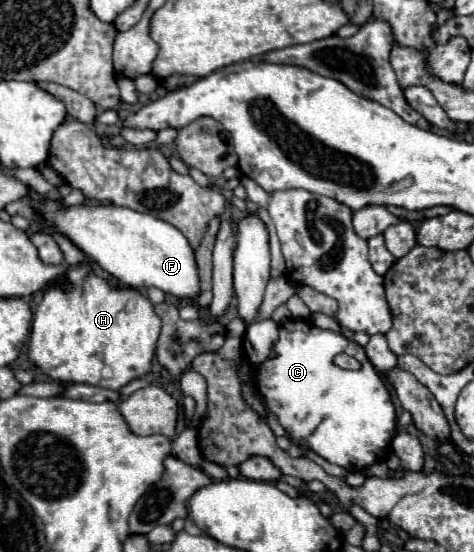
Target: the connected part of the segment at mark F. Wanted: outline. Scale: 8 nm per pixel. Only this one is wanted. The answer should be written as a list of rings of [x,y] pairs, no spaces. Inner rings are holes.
[[[46,202],[40,206],[40,212],[46,218],[46,232],[62,232],[68,236],[90,260],[94,260],[124,286],[154,286],[176,298],[192,300],[202,292],[194,250],[190,248],[186,236],[172,224],[154,218],[152,214],[142,214],[112,204],[62,208],[60,202]]]

